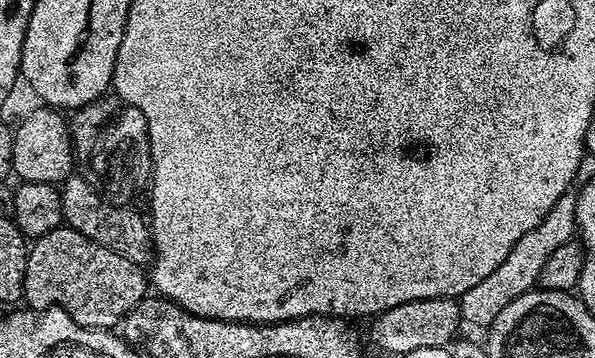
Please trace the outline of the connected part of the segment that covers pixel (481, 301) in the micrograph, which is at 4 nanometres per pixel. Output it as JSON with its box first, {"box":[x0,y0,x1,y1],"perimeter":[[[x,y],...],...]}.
{"box":[458,195,577,326],"perimeter":[[[565,195],[562,199],[558,199],[558,203],[554,203],[554,207],[548,212],[546,219],[542,219],[542,223],[538,223],[538,227],[534,231],[526,231],[526,235],[522,235],[522,239],[518,239],[518,243],[514,243],[510,255],[506,255],[506,259],[502,259],[502,267],[498,267],[498,271],[494,271],[494,275],[486,275],[486,279],[482,279],[482,283],[478,283],[478,287],[470,287],[470,291],[466,291],[458,298],[460,319],[465,326],[492,324],[495,326],[498,318],[503,314],[506,303],[514,303],[514,299],[518,299],[518,295],[527,293],[537,284],[540,272],[550,255],[553,255],[558,247],[573,240],[574,234],[577,232],[575,207],[575,196]]]}

